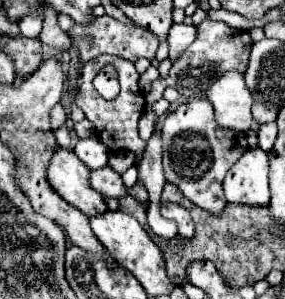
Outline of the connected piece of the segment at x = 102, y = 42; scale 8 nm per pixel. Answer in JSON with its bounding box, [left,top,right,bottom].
[70,16,158,68]

